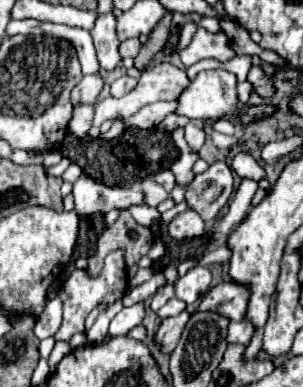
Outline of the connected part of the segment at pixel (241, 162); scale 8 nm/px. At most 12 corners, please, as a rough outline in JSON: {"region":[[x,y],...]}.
{"region":[[241,152],[233,158],[233,170],[241,178],[263,180],[265,170],[257,160]]}

